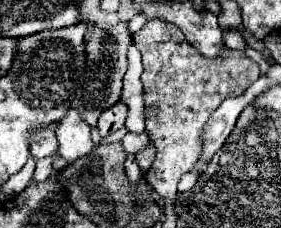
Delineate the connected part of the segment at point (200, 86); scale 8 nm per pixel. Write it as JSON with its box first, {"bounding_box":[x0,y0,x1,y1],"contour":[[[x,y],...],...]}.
{"bounding_box":[132,19,260,201],"contour":[[[150,19],[132,35],[132,41],[142,53],[146,133],[156,147],[156,159],[144,177],[160,197],[172,201],[182,175],[200,157],[204,125],[224,99],[242,95],[260,77],[260,65],[244,51],[228,47],[218,59],[208,59],[184,39],[174,23],[164,19]]]}

